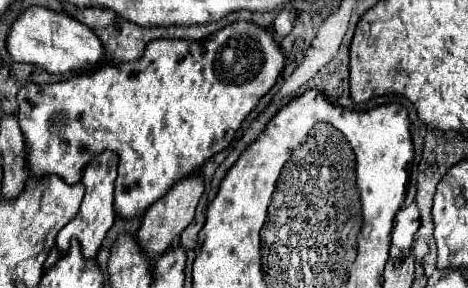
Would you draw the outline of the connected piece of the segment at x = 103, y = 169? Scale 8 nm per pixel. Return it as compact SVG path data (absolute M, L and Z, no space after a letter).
M239 20L217 30L211 38L199 42L177 38L153 40L145 48L143 56L135 62L125 62L119 66L103 64L91 74L77 74L57 84L43 86L27 82L17 92L17 118L27 142L27 162L31 176L39 176L39 172L59 174L67 184L75 184L83 176L85 184L85 198L77 216L57 234L59 250L65 252L69 248L69 240L77 238L81 242L85 258L93 258L107 230L113 226L115 212L123 218L131 218L137 212L147 210L177 180L197 172L207 158L227 148L235 136L235 130L241 126L247 114L275 86L275 80L279 78L283 66L285 56L277 42L277 34L255 26L253 22Z

